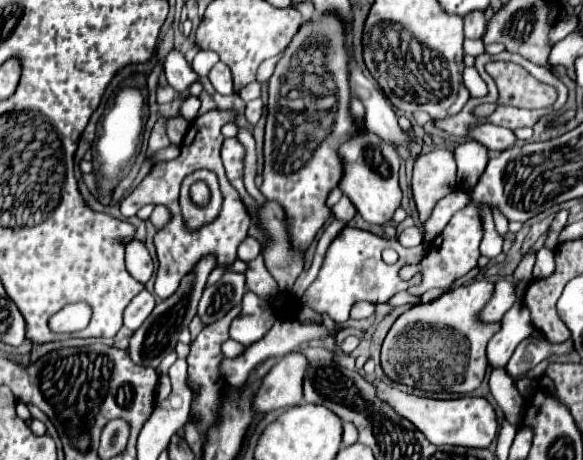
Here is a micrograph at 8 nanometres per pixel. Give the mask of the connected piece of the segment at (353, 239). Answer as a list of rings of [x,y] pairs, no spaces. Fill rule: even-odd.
[[[344,228],[330,244],[324,264],[320,268],[318,278],[312,282],[312,286],[304,292],[302,302],[310,308],[314,308],[320,314],[328,314],[334,322],[342,324],[348,320],[348,312],[354,302],[358,300],[368,300],[374,304],[386,302],[390,296],[396,292],[402,292],[414,284],[420,282],[420,276],[416,276],[412,282],[404,282],[398,278],[398,270],[404,264],[420,264],[422,258],[426,256],[424,246],[416,248],[404,248],[396,240],[386,240],[380,238],[372,232],[358,230],[358,228]],[[384,248],[394,248],[398,252],[398,262],[396,264],[386,264],[382,260],[382,250]]]

